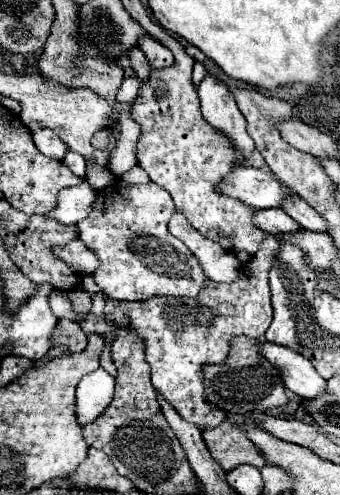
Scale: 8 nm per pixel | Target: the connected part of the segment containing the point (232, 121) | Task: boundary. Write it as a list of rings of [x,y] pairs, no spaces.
[[[208,73],[198,87],[198,97],[204,119],[232,141],[240,161],[248,161],[254,151],[254,141],[246,131],[246,119],[240,113],[228,85]]]

